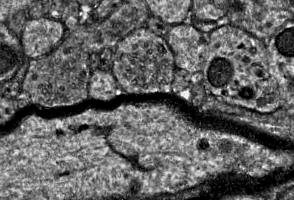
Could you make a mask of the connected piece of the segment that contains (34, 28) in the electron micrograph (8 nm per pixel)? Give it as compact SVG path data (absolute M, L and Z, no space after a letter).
M49 16L28 18L20 36L26 59L37 59L51 53L64 39L67 30L60 20Z

